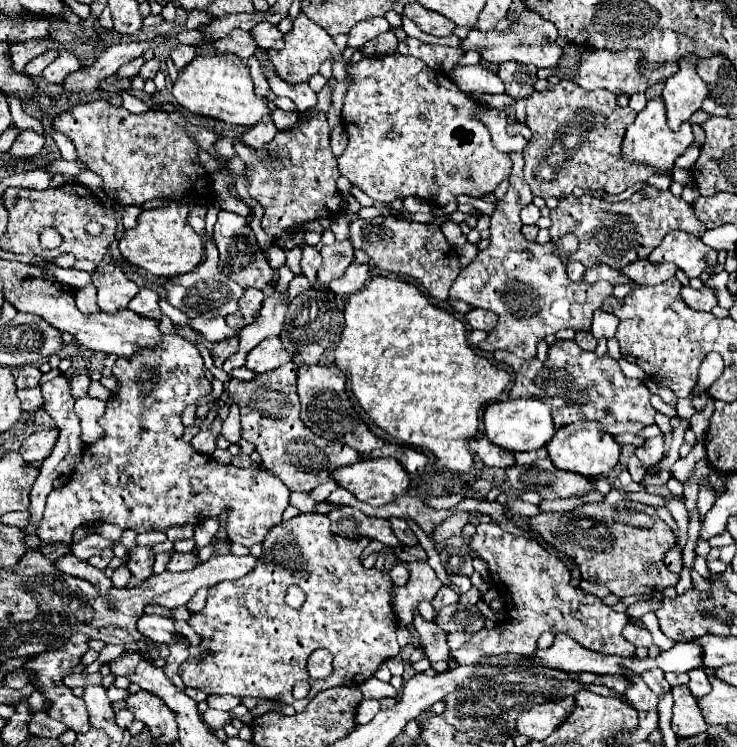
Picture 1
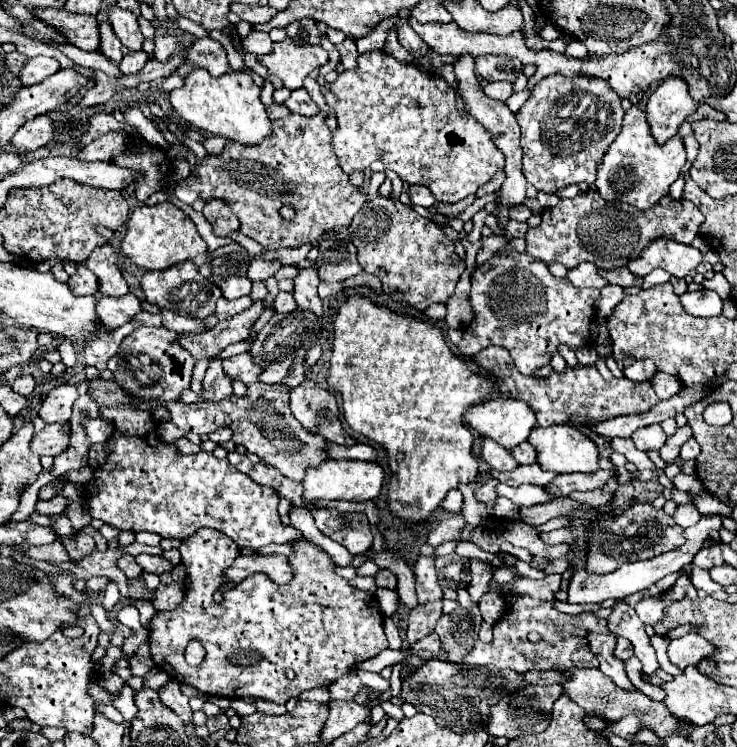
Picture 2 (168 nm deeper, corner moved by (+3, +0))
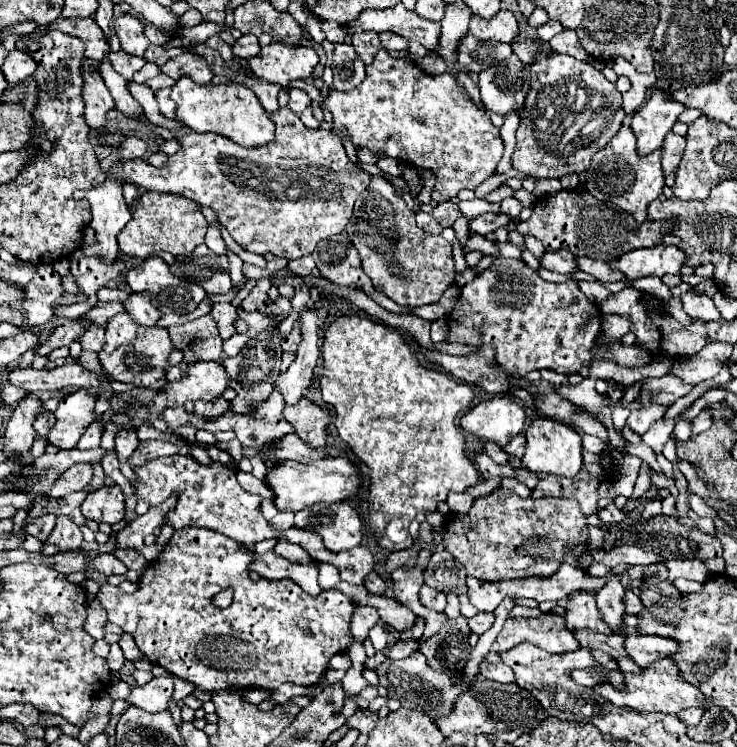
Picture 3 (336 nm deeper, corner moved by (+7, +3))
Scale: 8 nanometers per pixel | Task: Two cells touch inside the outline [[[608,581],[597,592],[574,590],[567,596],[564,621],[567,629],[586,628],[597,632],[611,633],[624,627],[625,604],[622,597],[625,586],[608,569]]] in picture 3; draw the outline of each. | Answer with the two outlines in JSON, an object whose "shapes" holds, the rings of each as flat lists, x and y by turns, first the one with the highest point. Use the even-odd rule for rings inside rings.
{"shapes":[[[608,569,608,581,596,592,596,605,602,617,605,618,611,631,624,627,623,617,625,604,622,604,622,597,625,593,625,586,620,583,619,578,614,575,614,569]],[[574,590,567,596,564,621,567,629,586,628,597,632,611,633,608,623,596,605,596,592]]]}

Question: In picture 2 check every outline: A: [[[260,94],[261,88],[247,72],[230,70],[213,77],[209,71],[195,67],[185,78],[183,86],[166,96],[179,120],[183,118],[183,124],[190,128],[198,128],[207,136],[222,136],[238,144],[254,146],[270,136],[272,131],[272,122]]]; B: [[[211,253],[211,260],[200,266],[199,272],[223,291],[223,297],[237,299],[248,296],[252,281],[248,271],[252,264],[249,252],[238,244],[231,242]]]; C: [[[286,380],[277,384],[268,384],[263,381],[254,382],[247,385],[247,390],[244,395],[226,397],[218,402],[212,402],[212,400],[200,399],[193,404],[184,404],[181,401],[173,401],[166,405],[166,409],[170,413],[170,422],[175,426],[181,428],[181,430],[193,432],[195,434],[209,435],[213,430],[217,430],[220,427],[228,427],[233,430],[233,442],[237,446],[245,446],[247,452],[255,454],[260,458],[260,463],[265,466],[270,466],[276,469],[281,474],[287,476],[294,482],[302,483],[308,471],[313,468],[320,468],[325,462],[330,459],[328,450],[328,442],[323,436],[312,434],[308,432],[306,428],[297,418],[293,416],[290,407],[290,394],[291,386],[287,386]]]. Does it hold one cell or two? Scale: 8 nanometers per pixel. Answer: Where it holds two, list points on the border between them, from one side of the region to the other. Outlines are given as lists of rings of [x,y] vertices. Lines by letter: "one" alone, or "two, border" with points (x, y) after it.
A: one
B: one
C: one

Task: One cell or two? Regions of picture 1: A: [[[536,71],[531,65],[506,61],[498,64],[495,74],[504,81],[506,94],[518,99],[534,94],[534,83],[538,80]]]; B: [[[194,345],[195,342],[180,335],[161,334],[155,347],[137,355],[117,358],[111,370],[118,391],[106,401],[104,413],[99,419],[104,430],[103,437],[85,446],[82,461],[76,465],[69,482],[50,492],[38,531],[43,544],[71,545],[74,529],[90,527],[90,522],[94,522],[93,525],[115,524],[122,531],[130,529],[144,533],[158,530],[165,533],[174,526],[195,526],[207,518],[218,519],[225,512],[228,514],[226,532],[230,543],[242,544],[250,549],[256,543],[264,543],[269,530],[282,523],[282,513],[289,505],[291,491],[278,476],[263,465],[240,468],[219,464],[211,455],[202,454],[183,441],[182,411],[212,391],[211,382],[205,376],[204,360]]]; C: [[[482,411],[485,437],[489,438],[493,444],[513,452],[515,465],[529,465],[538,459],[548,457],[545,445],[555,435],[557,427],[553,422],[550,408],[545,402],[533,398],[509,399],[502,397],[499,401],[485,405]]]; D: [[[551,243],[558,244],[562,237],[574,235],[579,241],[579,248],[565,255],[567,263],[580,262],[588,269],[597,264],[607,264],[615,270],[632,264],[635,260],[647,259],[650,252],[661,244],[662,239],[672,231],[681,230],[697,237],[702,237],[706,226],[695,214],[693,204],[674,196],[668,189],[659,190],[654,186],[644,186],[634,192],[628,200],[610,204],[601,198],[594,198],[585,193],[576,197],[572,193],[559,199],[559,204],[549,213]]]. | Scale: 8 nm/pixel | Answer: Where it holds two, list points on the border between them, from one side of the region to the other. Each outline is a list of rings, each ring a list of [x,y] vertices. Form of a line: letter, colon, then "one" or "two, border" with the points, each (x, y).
A: one
B: one
C: two, border (544, 447), (528, 450), (513, 452)
D: one

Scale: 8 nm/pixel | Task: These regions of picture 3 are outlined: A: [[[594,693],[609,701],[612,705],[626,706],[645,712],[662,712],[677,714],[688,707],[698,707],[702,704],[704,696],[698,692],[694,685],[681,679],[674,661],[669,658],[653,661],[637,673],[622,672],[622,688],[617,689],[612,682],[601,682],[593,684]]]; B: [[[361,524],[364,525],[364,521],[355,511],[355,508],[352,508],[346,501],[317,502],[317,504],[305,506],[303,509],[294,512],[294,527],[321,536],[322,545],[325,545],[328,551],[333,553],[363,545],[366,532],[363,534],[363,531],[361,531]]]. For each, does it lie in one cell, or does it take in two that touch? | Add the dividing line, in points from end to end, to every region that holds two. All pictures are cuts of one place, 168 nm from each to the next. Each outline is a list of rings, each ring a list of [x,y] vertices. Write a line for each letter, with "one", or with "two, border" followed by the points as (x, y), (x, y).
A: one
B: one

